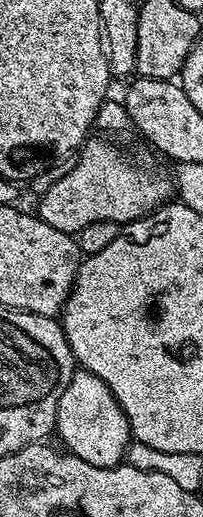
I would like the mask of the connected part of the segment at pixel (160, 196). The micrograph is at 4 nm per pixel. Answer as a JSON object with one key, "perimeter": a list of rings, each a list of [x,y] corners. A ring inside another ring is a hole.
{"perimeter":[[[96,137],[87,139],[78,157],[67,175],[38,200],[38,218],[60,232],[76,235],[96,221],[115,221],[122,225],[131,223],[164,206],[174,194],[170,176],[141,167],[107,141]]]}

